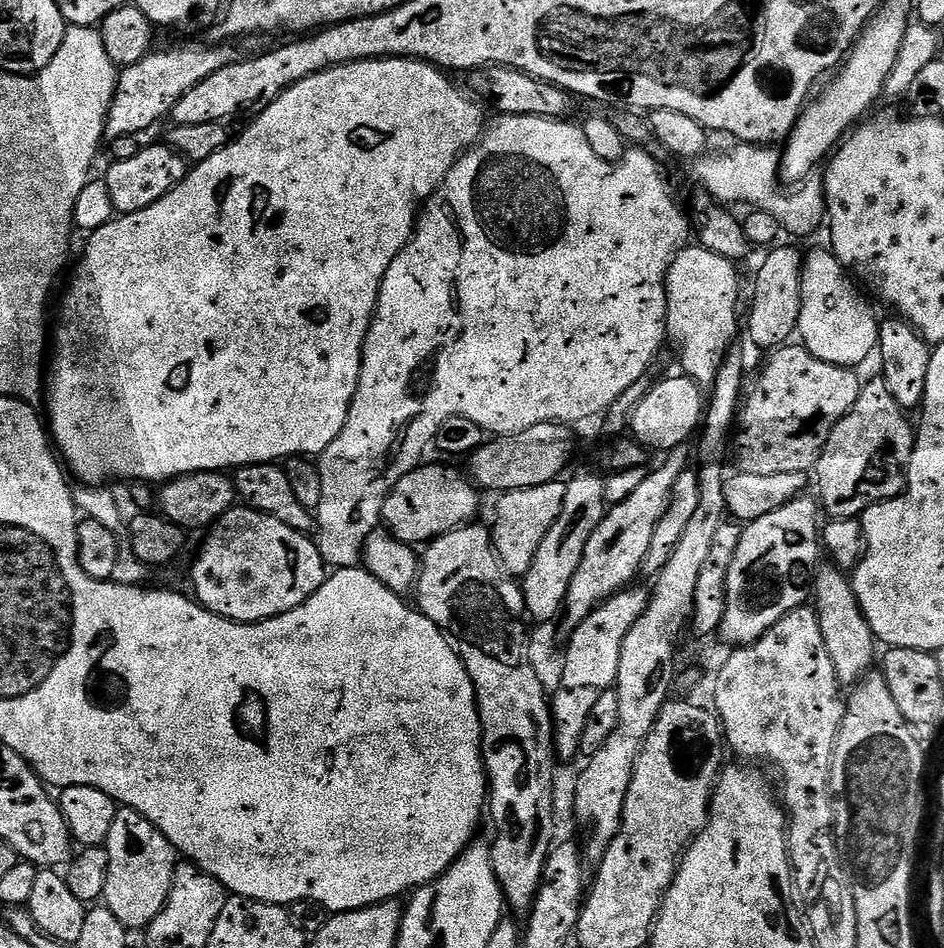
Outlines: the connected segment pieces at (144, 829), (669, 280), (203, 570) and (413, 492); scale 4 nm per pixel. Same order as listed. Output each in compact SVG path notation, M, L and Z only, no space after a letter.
M121 807L114 818L114 826L110 826L110 834L106 845L110 858L110 870L106 878L106 890L102 897L103 903L112 911L114 918L122 922L129 930L147 929L149 924L158 918L158 914L166 906L168 895L172 889L172 879L176 873L178 853L171 842L163 836L142 814L132 808Z
M686 246L673 258L664 279L667 335L680 351L683 375L701 386L711 386L718 378L725 356L735 345L736 331L742 328L741 321L736 321L740 312L740 272L736 268L733 261L710 250Z
M233 506L205 536L208 537L200 548L200 557L192 564L195 599L214 614L237 624L259 624L261 620L273 620L275 616L292 612L307 602L326 579L326 565L315 543L305 533L296 532L264 512Z
M424 462L392 487L384 503L382 524L404 544L424 546L437 536L473 523L479 517L476 516L480 512L479 494L473 481L468 478L463 480L458 469Z

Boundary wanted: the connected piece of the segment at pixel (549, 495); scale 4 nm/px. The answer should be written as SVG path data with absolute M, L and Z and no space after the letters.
M563 479L551 480L542 486L530 486L522 490L510 490L499 497L496 504L496 521L490 524L492 544L496 547L496 557L505 572L513 578L523 578L530 570L530 562L534 562L534 554L538 554L538 546L542 546L542 538L558 522L558 514L562 514L562 502L566 502L567 486Z

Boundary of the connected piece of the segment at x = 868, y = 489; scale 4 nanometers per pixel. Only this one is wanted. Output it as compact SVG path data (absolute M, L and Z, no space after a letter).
M876 378L869 384L867 381L861 387L858 402L854 402L852 409L834 426L814 469L814 476L820 479L819 503L831 519L859 518L870 506L892 500L907 488L908 463L914 443L914 424L908 421L908 416L905 408L898 406L894 394L890 394L890 386L886 386L883 378Z

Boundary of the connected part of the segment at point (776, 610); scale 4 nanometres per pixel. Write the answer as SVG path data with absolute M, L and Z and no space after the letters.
M797 496L786 506L743 525L738 554L734 554L734 566L728 575L726 618L722 618L719 631L719 635L725 636L732 646L753 644L754 641L761 640L779 620L786 618L786 614L809 603L810 593L814 588L814 577L821 563L820 556L822 560L822 520L816 517L818 504L813 497L812 501L810 496Z

